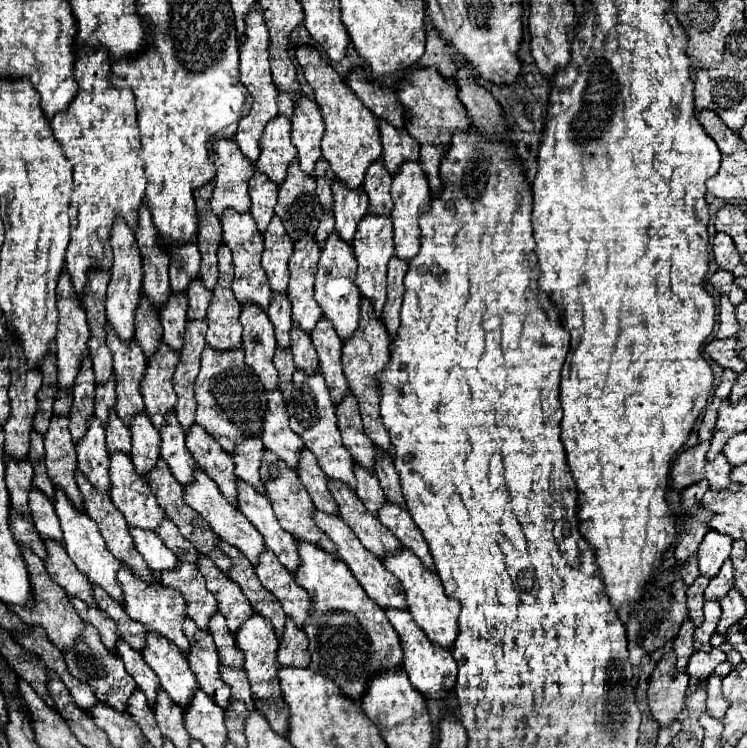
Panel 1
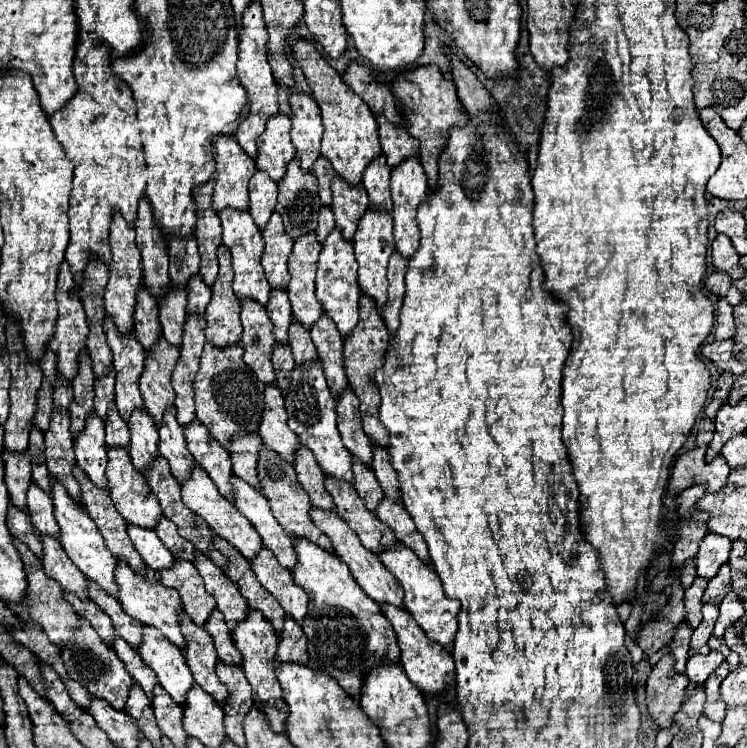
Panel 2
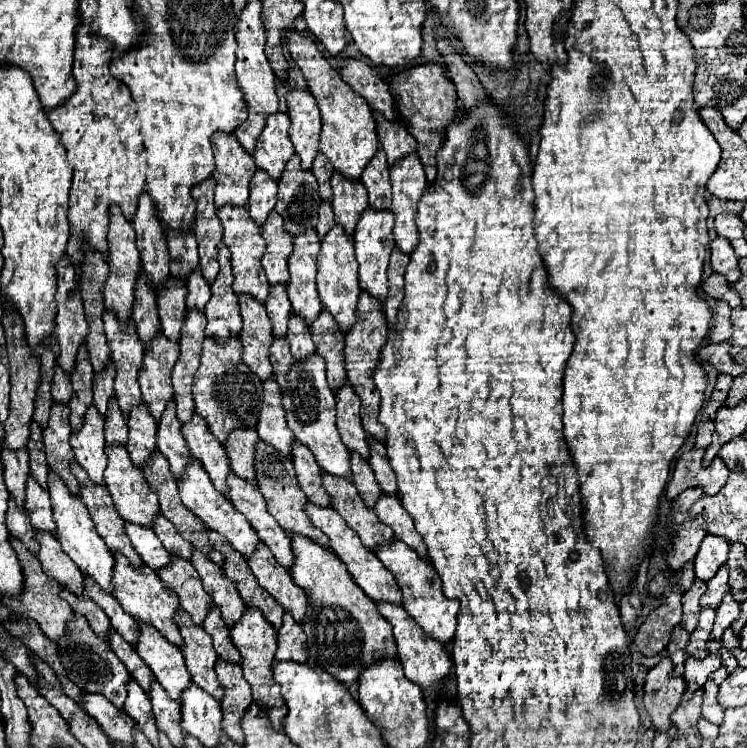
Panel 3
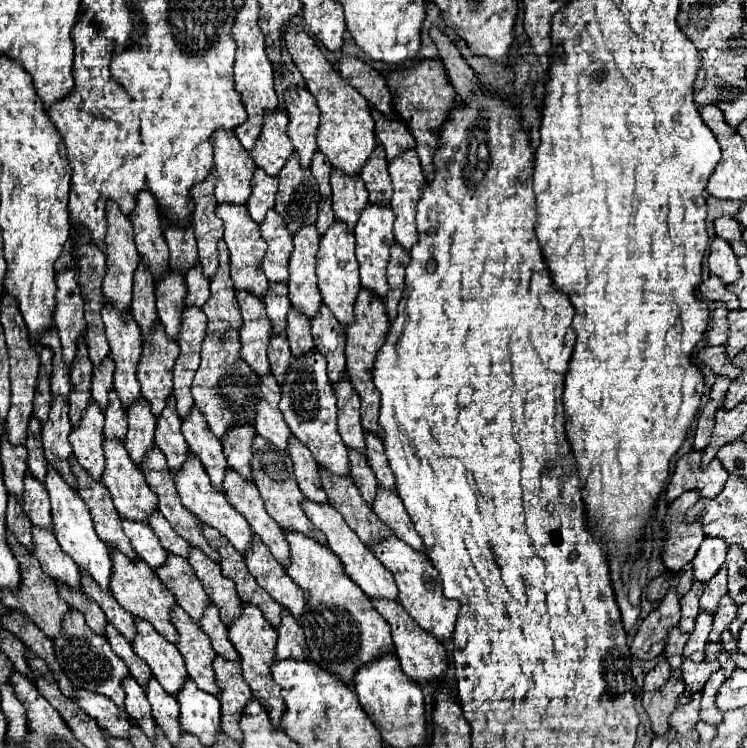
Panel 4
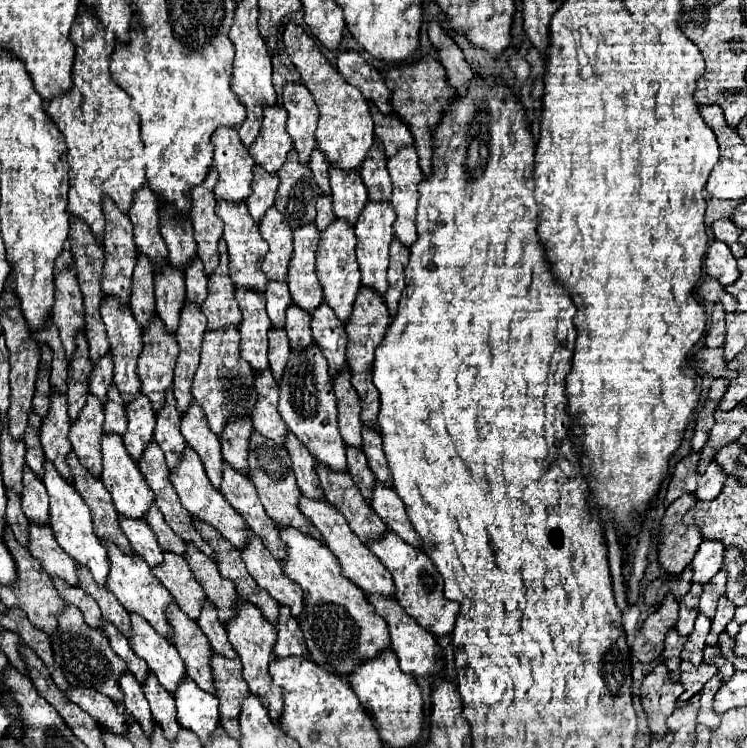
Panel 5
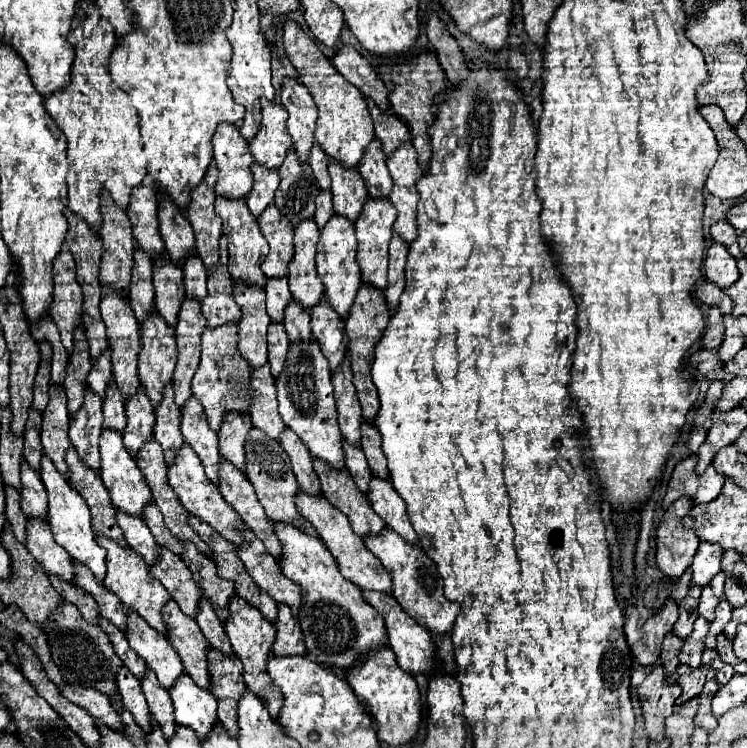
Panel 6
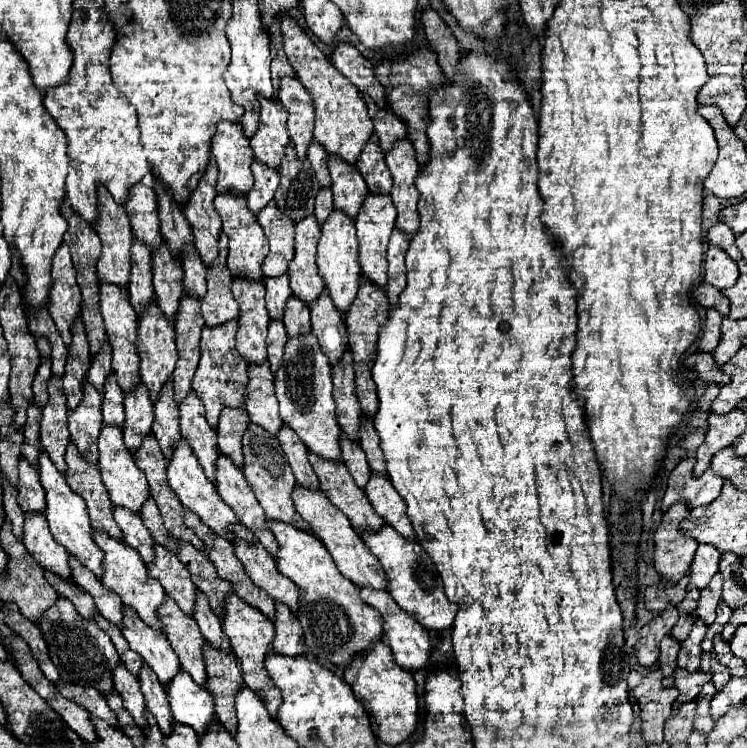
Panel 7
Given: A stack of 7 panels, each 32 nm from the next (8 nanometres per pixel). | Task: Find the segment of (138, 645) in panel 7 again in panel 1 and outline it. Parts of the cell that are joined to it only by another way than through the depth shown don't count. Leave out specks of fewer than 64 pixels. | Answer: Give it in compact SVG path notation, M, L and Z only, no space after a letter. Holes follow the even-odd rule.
M148 632L148 642L142 656L160 678L164 692L168 692L182 710L188 708L194 692L198 690L198 682L186 656L172 642L154 632Z

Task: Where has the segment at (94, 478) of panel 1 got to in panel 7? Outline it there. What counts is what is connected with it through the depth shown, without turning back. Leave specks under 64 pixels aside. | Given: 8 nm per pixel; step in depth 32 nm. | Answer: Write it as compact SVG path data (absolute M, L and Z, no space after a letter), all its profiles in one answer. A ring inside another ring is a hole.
M86 382L84 386L84 398L82 406L78 410L68 414L68 428L70 438L78 446L80 456L90 462L92 466L98 466L98 436L102 428L102 394L92 388L92 384Z

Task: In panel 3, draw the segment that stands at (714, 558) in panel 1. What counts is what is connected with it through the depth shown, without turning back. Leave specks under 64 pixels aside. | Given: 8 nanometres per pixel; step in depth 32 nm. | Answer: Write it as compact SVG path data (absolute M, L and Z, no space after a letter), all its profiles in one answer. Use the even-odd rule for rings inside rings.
M708 534L702 544L700 550L694 558L694 566L696 566L696 578L700 580L710 580L718 568L726 562L728 558L728 550L730 550L730 542L722 536L714 536Z

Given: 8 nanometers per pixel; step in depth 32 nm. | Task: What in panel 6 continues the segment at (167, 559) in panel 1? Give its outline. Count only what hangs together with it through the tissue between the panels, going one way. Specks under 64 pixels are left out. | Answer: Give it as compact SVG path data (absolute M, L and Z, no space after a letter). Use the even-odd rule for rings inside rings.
M116 512L116 520L118 520L118 526L122 528L128 544L132 550L136 550L148 566L154 566L158 562L158 544L154 540L154 536L150 534L146 522L142 518L134 518L134 516L128 516L128 514L122 514L122 512Z

